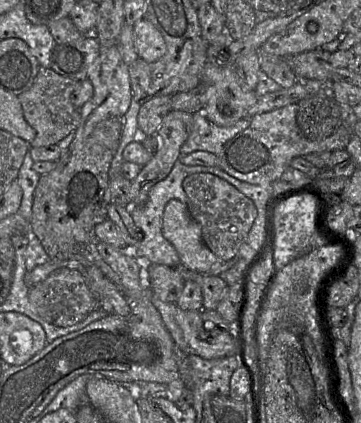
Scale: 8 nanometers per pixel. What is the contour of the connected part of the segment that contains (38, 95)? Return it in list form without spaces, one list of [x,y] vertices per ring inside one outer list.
[[[39,65],[38,74],[33,85],[18,96],[26,122],[35,130],[35,138],[30,147],[46,148],[58,144],[74,132],[80,123],[80,109],[70,101],[71,93],[78,86],[79,81],[57,74],[50,68]]]

